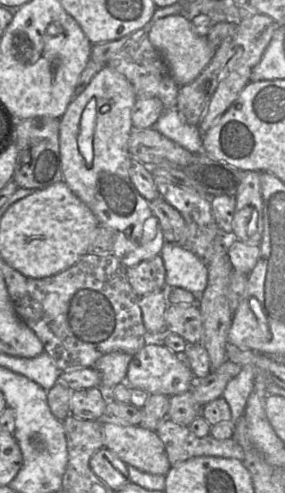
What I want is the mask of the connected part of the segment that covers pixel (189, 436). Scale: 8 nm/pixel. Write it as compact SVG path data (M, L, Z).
M169 418L161 422L155 431L164 444L171 466L200 456L244 459L243 448L233 438L219 440L210 434L198 437L188 426L177 424Z

